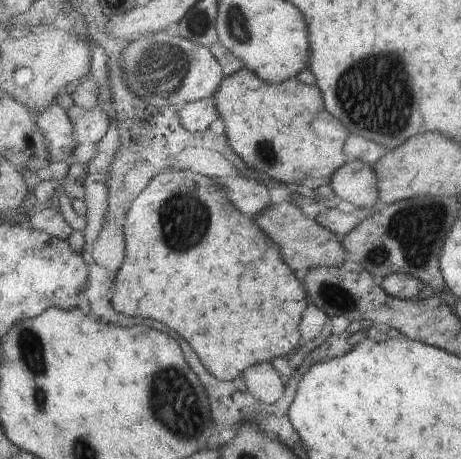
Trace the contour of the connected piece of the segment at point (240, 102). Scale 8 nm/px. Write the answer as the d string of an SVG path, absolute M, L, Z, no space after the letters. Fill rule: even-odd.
M247 67L226 77L213 97L219 116L225 125L225 134L231 148L251 168L266 173L278 180L282 186L296 183L307 186L311 190L330 186L335 172L348 163L346 142L349 139L349 130L341 120L337 120L331 112L327 112L323 102L323 92L317 86L317 84L303 84L295 77L272 85L261 80Z

